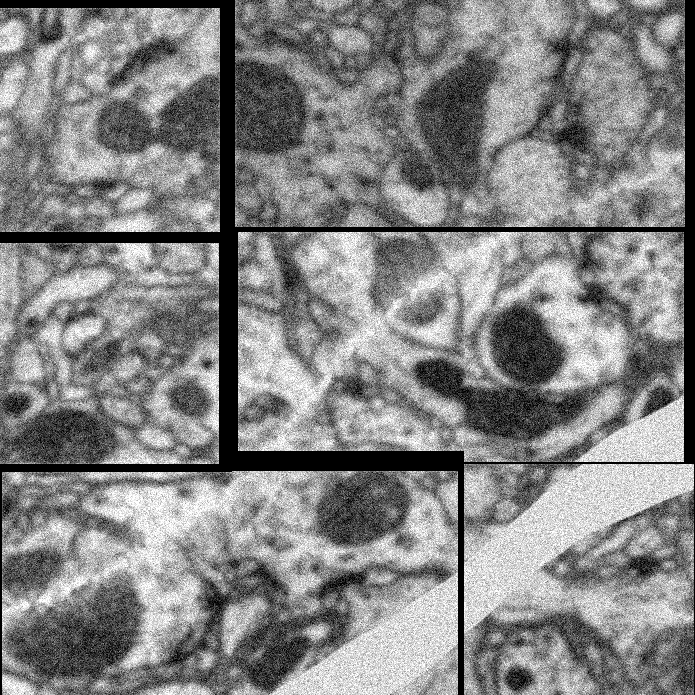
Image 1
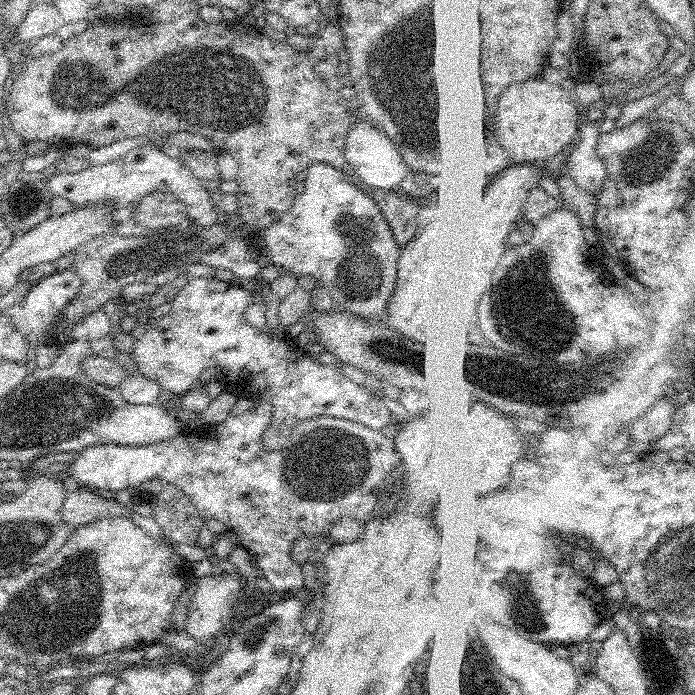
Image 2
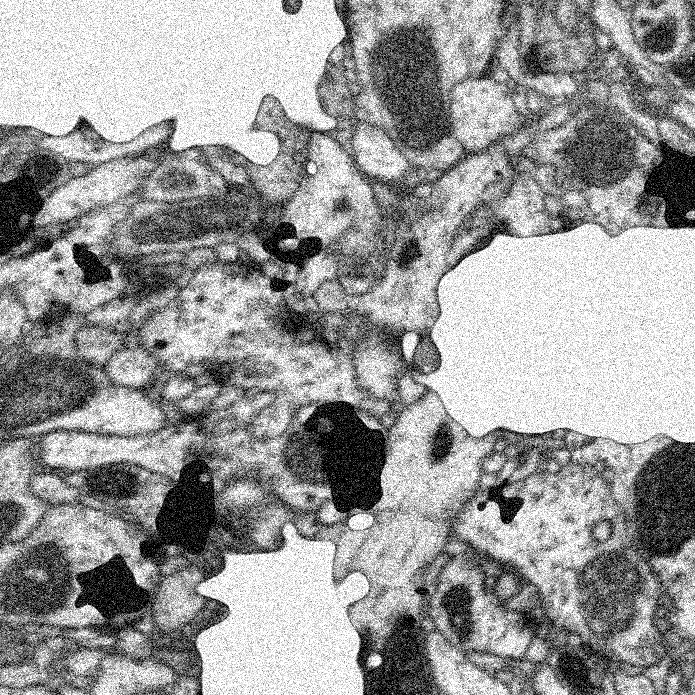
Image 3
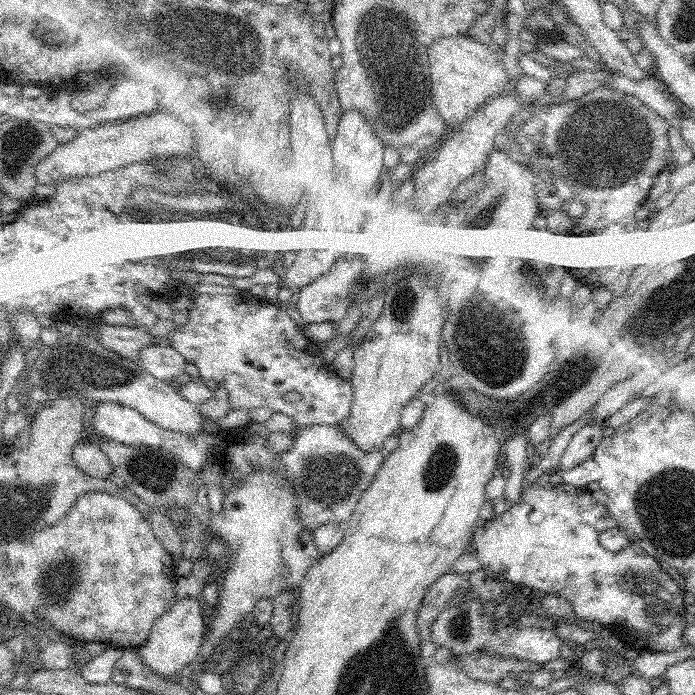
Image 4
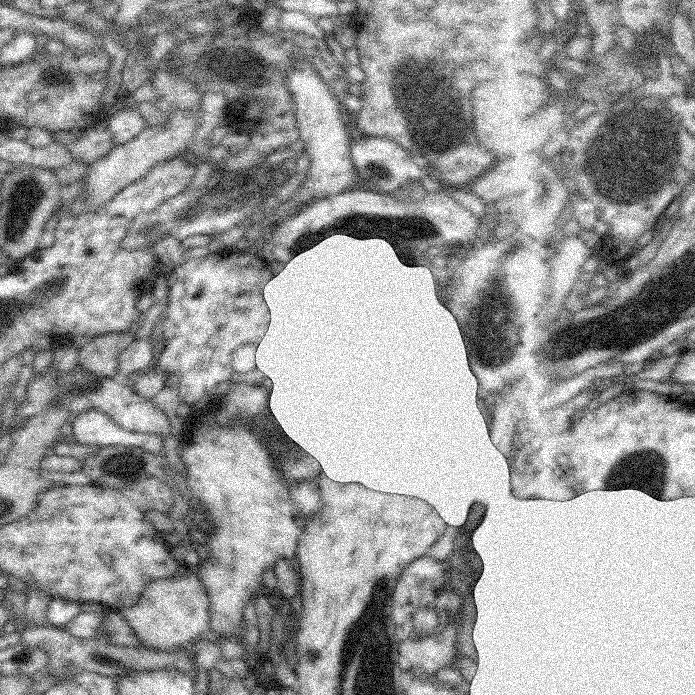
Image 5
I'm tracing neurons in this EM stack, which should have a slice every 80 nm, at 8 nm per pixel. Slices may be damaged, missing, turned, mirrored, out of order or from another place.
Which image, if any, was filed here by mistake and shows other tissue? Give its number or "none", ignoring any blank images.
none

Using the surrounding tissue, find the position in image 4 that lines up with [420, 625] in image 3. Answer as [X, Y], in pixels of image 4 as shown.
[417, 652]

